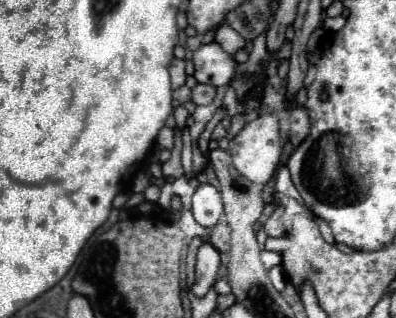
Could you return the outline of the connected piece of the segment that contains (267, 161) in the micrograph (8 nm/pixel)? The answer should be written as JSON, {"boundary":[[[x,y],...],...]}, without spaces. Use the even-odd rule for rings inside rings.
{"boundary":[[[261,114],[255,120],[251,120],[231,142],[231,158],[239,174],[243,174],[247,180],[255,184],[267,184],[271,176],[279,167],[281,156],[281,134],[279,134],[279,122],[273,114]]]}

